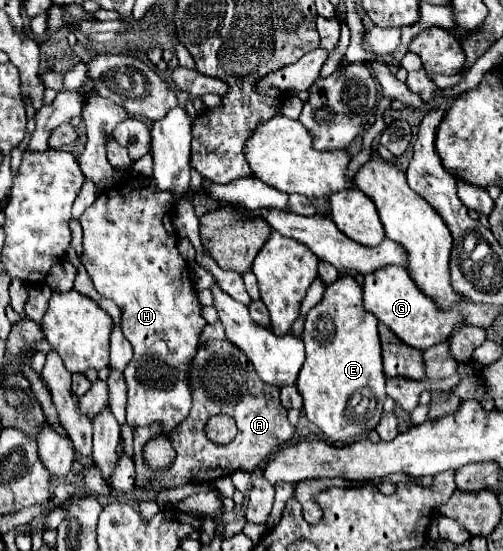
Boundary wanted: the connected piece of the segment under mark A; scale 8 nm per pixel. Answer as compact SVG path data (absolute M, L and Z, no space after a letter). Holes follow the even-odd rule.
M221 340L221 342L207 342L205 346L201 346L193 358L193 364L191 364L191 370L187 374L187 382L189 382L189 388L191 388L191 396L193 396L193 408L187 416L187 420L183 420L183 424L179 424L179 428L175 428L171 434L169 434L169 440L173 442L173 448L177 452L177 460L173 466L165 468L165 470L149 470L143 462L143 444L151 438L151 434L145 434L145 428L133 428L133 442L135 442L135 454L133 454L133 462L135 462L135 486L137 488L143 488L143 490L169 490L169 488L175 488L175 486L185 486L185 484L191 484L191 482L213 482L221 476L229 476L237 470L243 470L243 472L253 472L257 468L259 462L263 462L277 446L285 444L291 440L291 436L295 434L295 428L289 424L287 420L287 410L281 406L279 402L279 388L277 386L271 386L271 384L265 384L259 380L259 376L253 372L253 364L247 360L247 356L237 348L233 346L231 342L227 340ZM215 414L227 414L227 416L233 416L235 422L237 422L237 438L227 444L227 446L221 446L221 444L213 444L211 440L205 438L205 424L211 416Z

